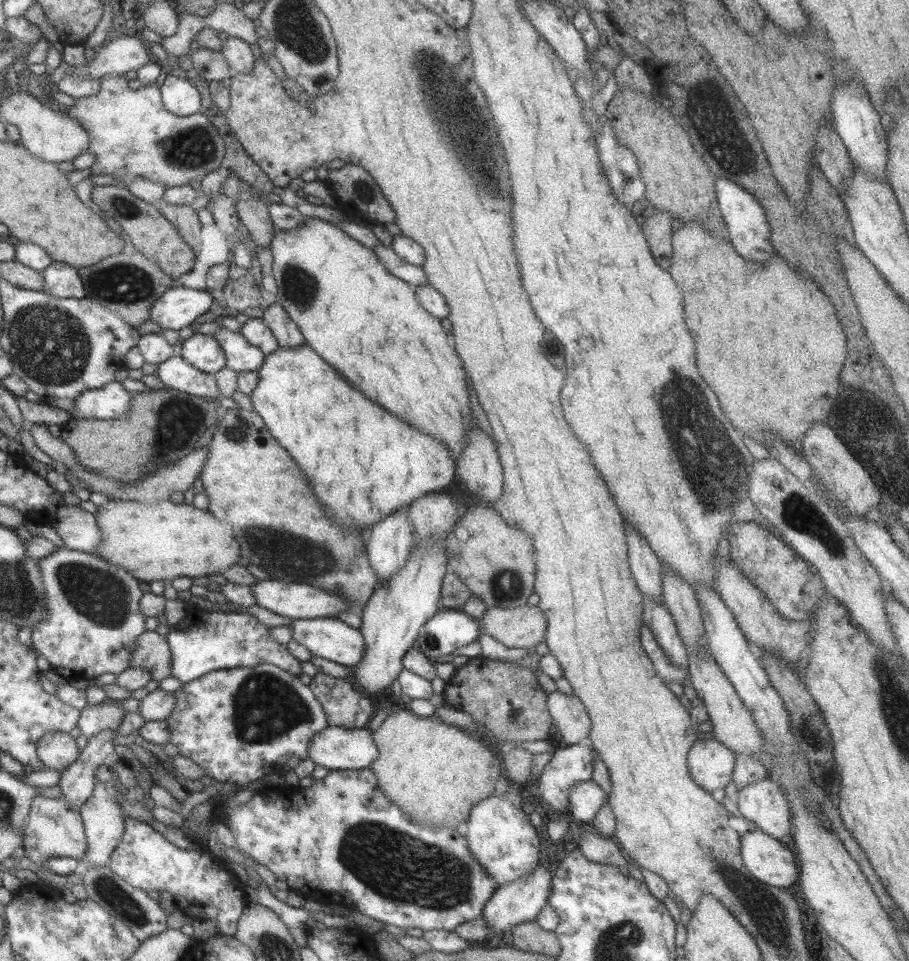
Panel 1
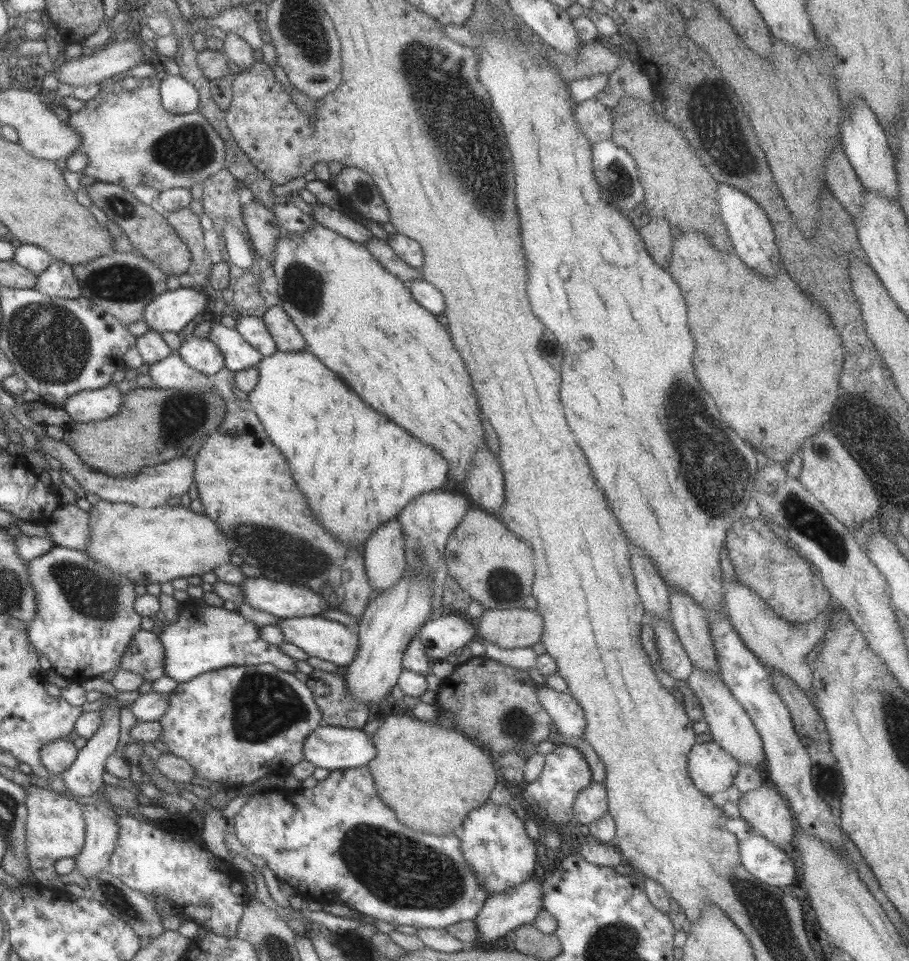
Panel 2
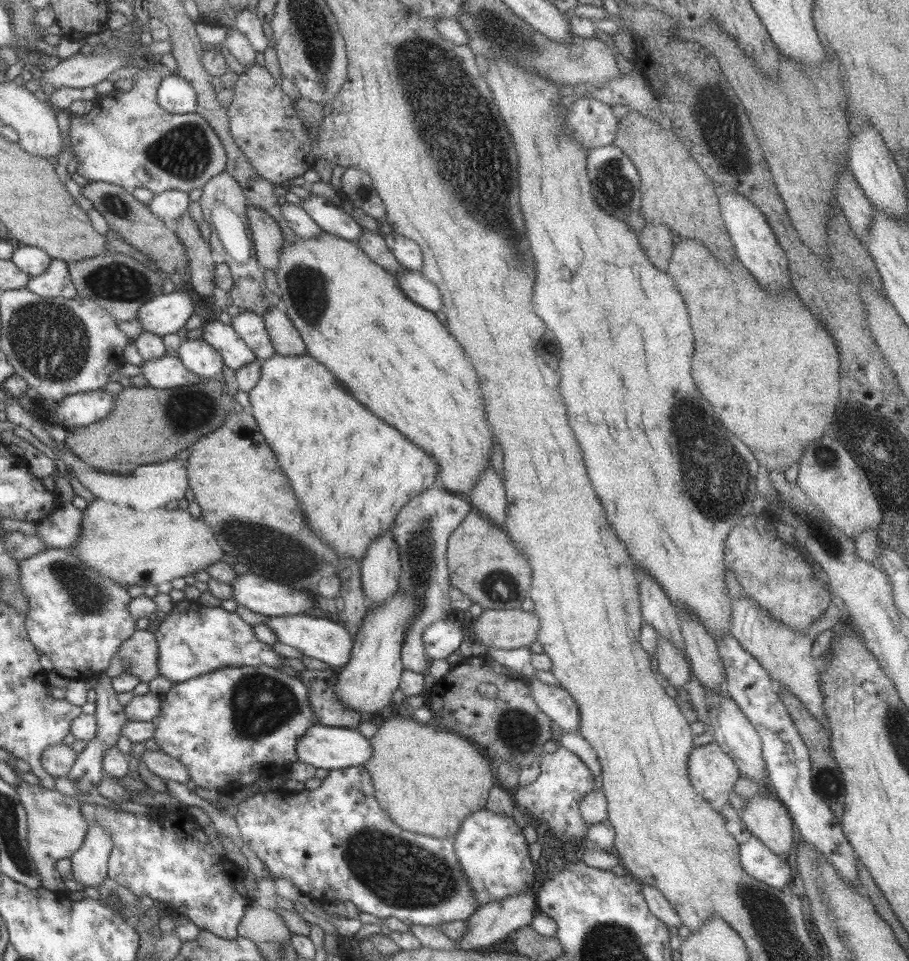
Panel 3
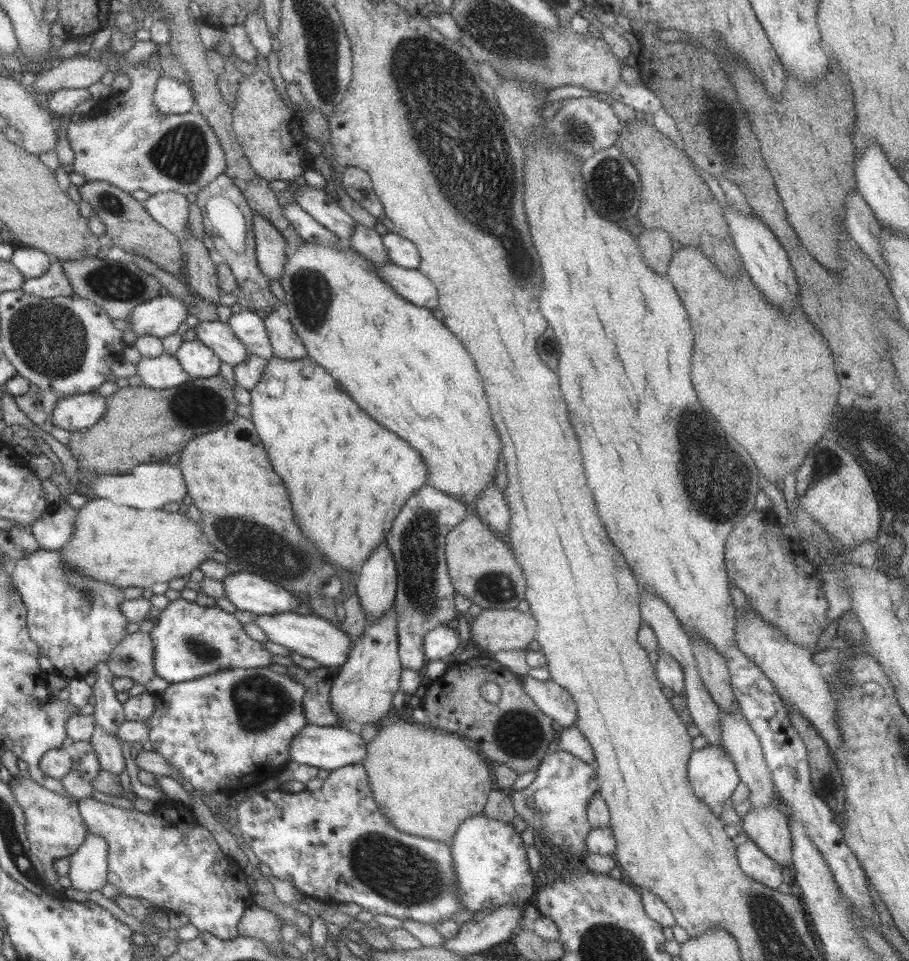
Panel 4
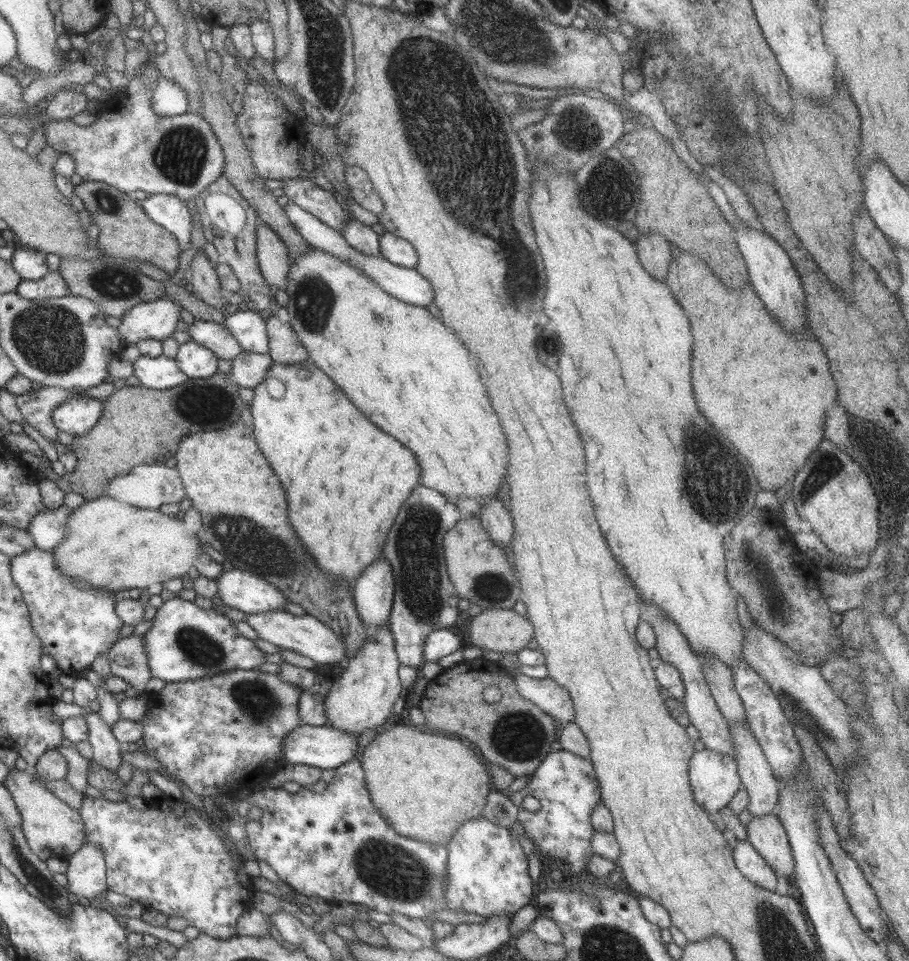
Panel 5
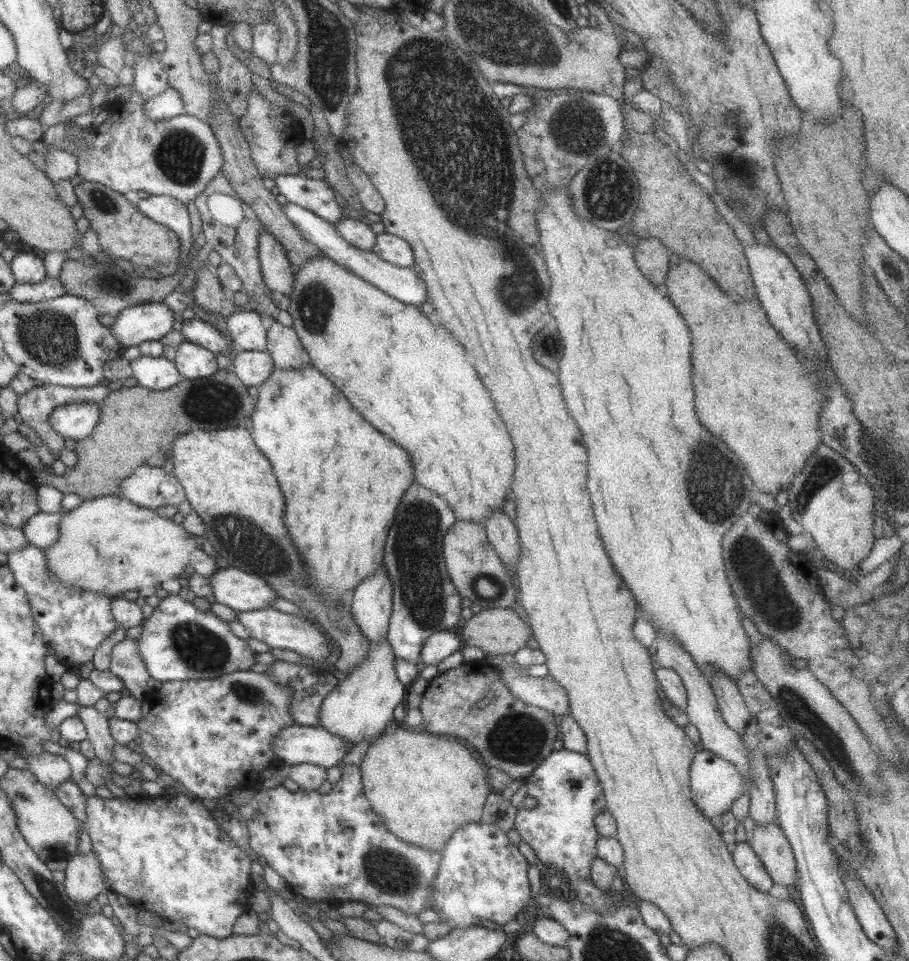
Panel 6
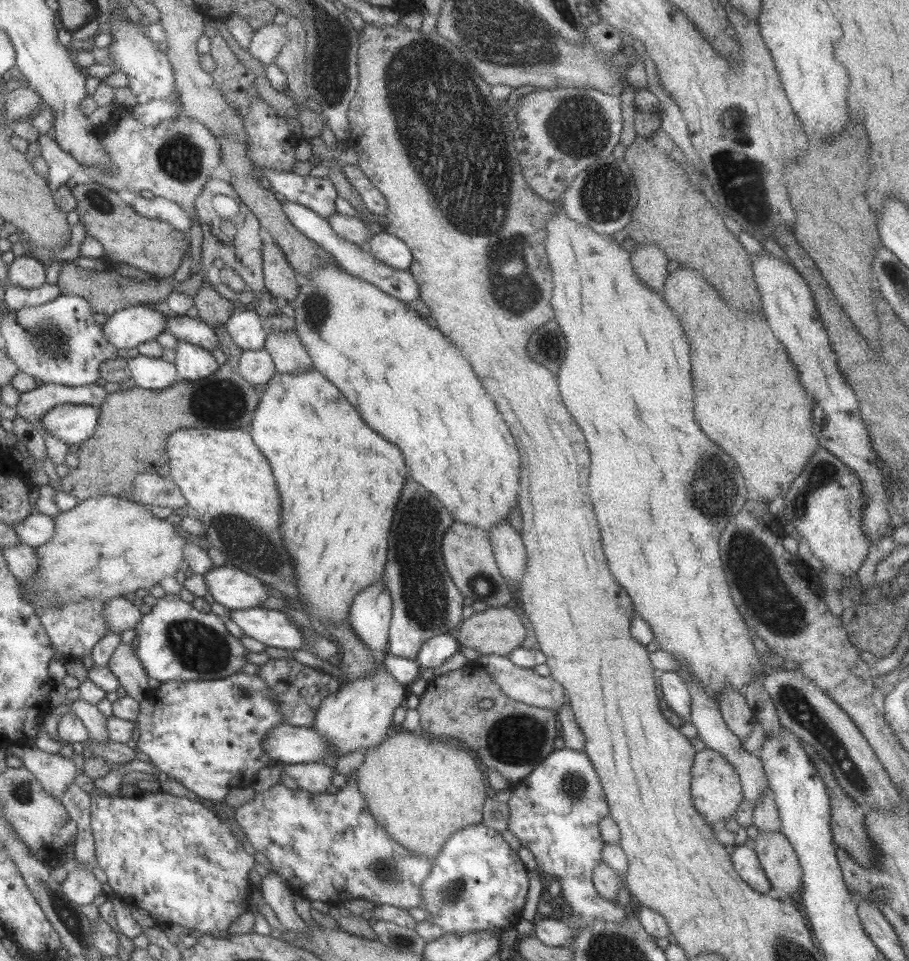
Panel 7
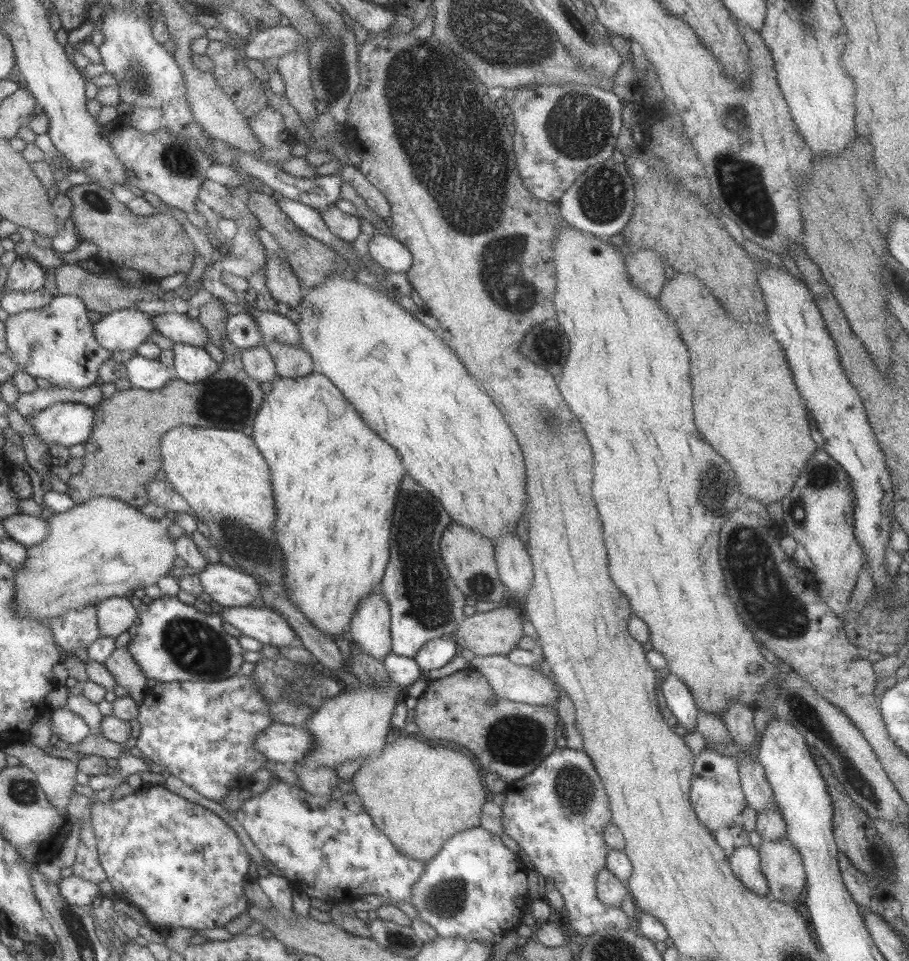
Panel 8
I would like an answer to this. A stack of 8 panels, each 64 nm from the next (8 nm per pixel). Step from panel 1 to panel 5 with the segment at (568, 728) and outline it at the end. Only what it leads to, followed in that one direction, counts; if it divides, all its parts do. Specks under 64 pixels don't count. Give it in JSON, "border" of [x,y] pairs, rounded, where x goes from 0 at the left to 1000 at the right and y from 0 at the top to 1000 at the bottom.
{"border":[[[567,695],[559,697],[565,707],[567,715],[574,726],[582,728],[598,741],[606,743],[618,753],[630,750],[633,739],[630,728],[624,716],[616,714],[604,703],[585,706],[571,700]]]}

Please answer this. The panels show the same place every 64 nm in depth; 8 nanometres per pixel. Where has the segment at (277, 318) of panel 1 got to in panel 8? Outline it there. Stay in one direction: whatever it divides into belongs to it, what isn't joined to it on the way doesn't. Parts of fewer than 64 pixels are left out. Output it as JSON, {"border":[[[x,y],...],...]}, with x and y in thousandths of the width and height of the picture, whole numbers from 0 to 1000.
{"border":[[[298,354],[293,360],[301,374],[306,392],[328,393],[339,391],[349,385],[343,370],[330,358],[321,360]]]}

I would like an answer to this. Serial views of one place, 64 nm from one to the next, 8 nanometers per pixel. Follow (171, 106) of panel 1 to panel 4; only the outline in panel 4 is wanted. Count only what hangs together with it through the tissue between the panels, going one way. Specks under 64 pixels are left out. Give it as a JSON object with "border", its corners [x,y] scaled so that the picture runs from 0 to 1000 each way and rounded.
{"border":[[[176,78],[168,102],[174,116],[179,119],[204,119],[215,116],[215,97],[209,88]]]}

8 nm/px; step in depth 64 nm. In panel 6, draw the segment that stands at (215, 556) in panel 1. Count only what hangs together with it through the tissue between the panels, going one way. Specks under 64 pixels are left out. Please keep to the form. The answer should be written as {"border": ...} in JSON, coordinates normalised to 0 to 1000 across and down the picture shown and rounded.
{"border":[[[120,515],[91,520],[88,527],[73,533],[66,543],[64,562],[47,573],[58,604],[79,611],[81,615],[128,622],[141,615],[172,611],[182,604],[200,598],[207,588],[207,573],[213,569],[215,562],[200,545],[193,545],[188,540],[174,536],[169,530],[150,527],[130,515]]]}

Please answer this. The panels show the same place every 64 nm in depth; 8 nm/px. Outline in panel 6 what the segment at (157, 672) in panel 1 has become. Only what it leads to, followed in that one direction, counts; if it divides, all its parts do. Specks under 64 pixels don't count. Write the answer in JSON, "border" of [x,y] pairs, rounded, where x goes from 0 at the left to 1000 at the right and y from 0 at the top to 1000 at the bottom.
{"border":[[[136,665],[124,672],[120,698],[134,708],[146,725],[161,727],[166,703],[154,683],[151,665]]]}

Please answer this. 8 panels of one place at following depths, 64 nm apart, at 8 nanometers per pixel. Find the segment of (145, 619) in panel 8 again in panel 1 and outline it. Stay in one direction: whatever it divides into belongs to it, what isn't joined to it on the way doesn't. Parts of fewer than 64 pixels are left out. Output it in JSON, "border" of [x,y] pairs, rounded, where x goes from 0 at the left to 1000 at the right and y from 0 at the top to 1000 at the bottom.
{"border":[[[211,635],[211,639],[189,651],[182,662],[188,676],[188,703],[206,711],[233,698],[278,694],[286,690],[299,690],[330,703],[331,688],[317,677],[315,670],[297,664],[295,657],[294,650],[272,637]]]}

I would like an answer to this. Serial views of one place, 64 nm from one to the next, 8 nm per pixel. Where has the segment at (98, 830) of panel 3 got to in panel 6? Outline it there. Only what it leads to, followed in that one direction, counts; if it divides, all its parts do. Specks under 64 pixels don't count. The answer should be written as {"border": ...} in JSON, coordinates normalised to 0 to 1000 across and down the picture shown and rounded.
{"border":[[[100,884],[96,889],[81,889],[72,903],[72,927],[84,940],[96,941],[110,928],[118,928],[114,905]]]}

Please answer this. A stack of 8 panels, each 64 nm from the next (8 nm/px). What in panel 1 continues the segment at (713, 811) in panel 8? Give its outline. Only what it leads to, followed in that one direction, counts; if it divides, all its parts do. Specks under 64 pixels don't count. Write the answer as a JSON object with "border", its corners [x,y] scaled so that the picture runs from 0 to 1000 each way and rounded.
{"border":[[[769,766],[756,789],[758,804],[763,814],[779,824],[798,820],[806,812],[809,784],[783,766]]]}

